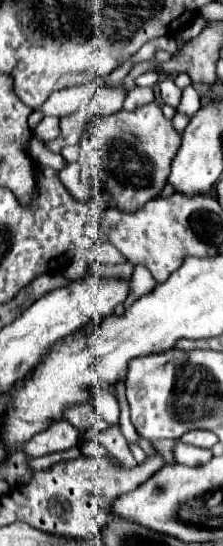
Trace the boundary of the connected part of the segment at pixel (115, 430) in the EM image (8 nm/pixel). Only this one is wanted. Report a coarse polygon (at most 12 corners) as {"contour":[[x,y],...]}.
{"contour":[[118,425],[98,433],[100,443],[116,457],[130,453]]}

